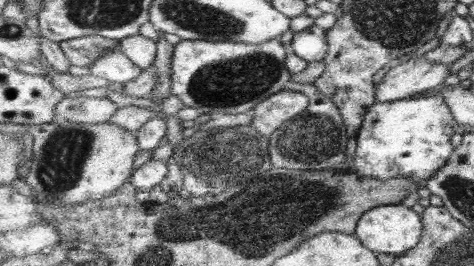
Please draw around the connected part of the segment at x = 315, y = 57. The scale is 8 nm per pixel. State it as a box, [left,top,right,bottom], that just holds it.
[290,24,329,62]

